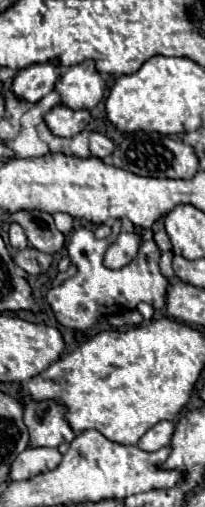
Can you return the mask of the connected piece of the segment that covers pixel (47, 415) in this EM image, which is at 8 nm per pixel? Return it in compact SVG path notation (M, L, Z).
M27 402L23 414L29 430L29 446L57 448L61 442L71 442L75 432L65 420L65 408L57 402Z

